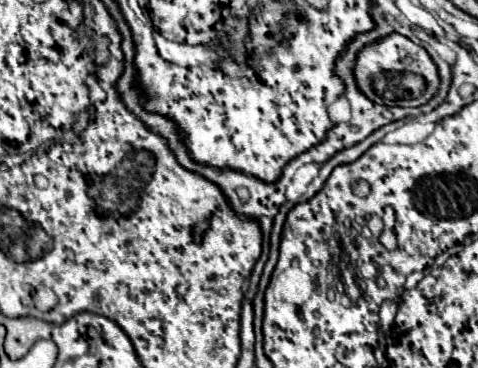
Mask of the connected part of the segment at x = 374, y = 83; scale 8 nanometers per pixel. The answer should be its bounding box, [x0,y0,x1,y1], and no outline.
[353,32,439,108]

